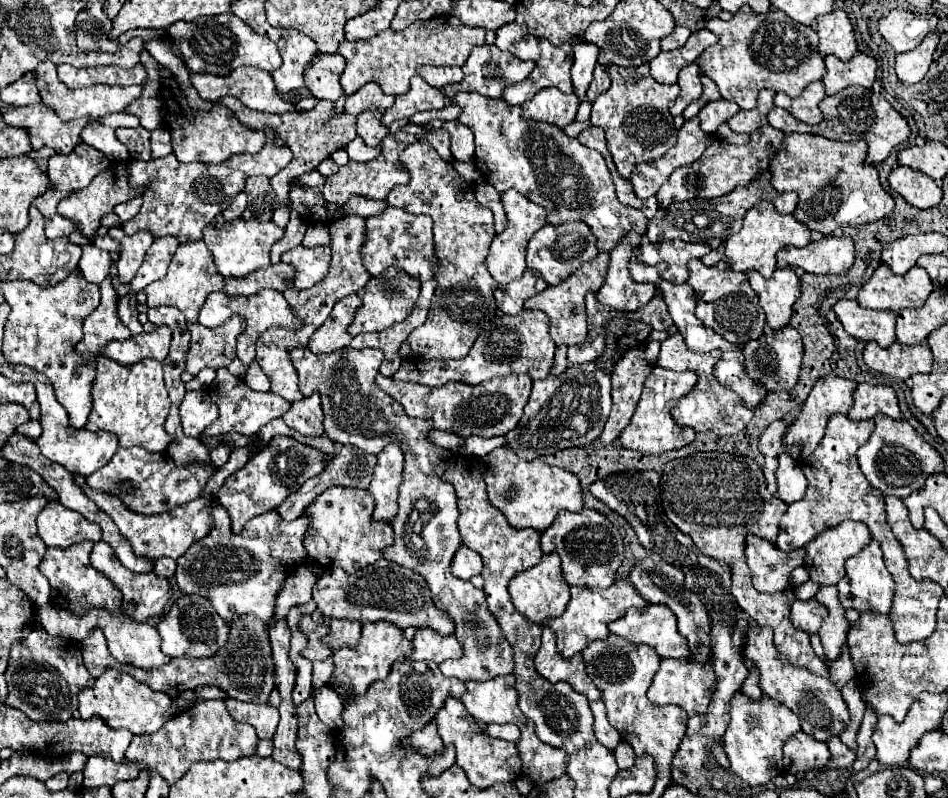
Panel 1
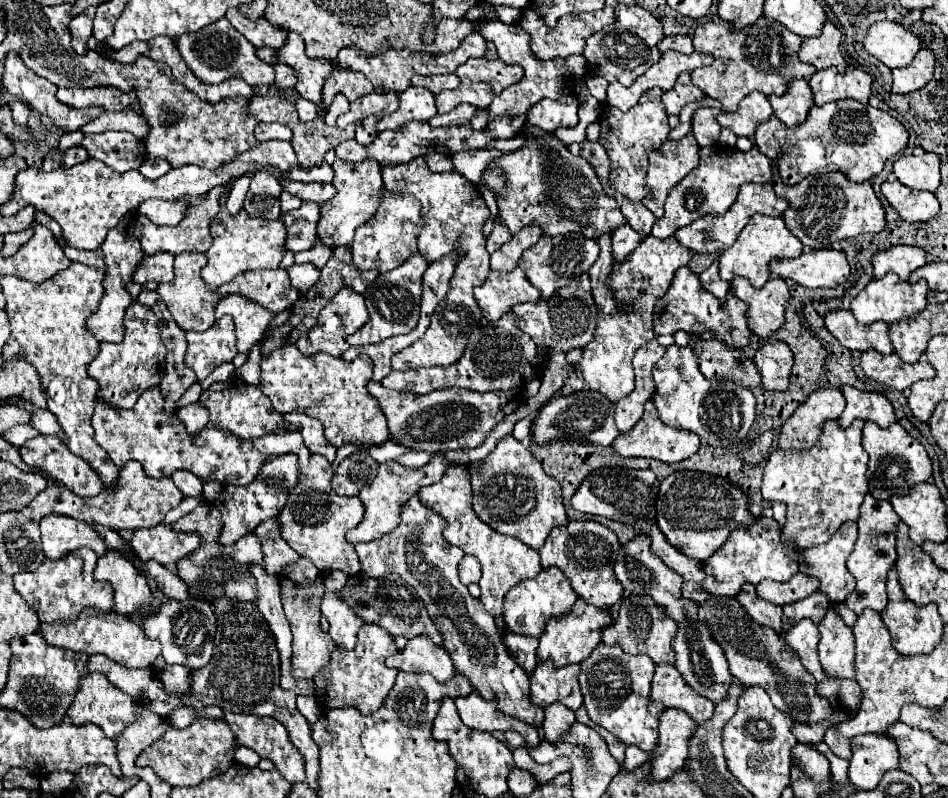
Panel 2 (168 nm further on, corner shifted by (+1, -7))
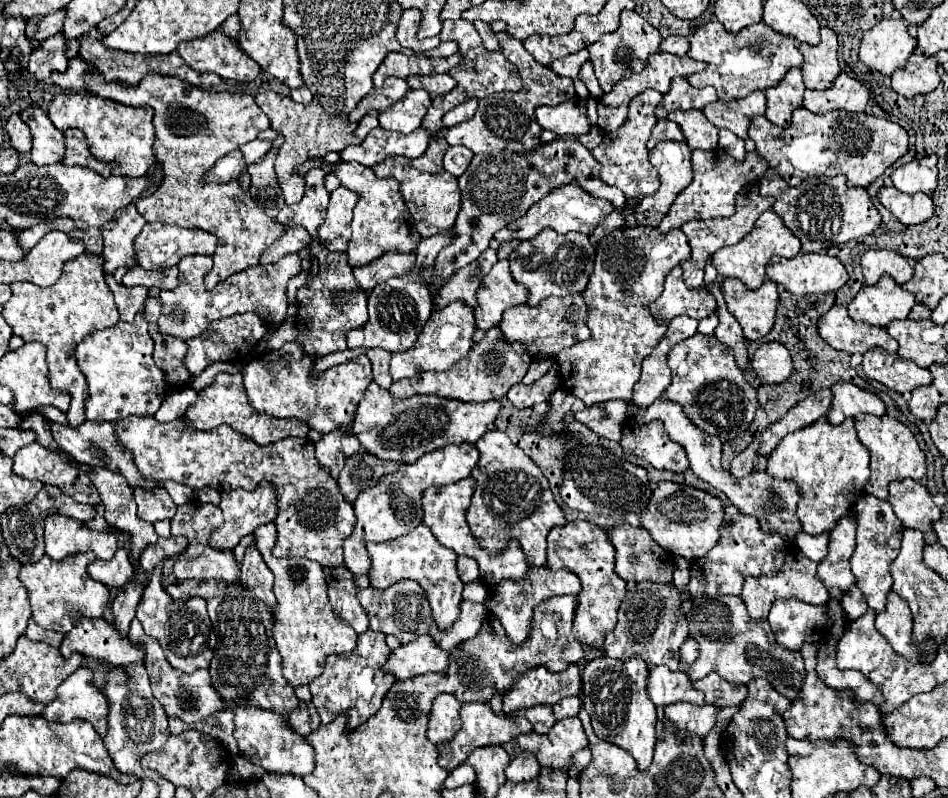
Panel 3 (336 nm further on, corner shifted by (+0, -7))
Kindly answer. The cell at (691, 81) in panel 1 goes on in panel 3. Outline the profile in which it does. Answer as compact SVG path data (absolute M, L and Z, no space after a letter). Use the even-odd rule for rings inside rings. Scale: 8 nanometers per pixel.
M676 78L672 80L670 92L664 96L660 108L658 108L658 118L666 118L668 112L672 110L688 110L688 108L698 108L702 110L706 104L716 102L716 90L712 86L706 86L702 90L694 90L686 78Z

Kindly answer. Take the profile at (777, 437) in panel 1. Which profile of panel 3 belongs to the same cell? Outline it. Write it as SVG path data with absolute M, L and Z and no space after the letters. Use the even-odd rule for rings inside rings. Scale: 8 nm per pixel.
M754 440L752 444L748 444L746 450L742 450L730 464L730 472L736 476L736 478L742 478L742 476L748 476L754 468L754 462L758 458L758 448L760 448L760 442Z

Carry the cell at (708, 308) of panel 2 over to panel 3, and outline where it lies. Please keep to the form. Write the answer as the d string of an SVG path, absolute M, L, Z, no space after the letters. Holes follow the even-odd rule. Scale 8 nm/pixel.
M676 266L666 278L660 298L650 304L650 310L660 324L668 324L680 314L702 320L716 312L716 302L706 288L688 288L682 278L682 268Z

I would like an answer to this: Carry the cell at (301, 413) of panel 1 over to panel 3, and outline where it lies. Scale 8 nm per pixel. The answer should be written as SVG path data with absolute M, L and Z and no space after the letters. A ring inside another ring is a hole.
M330 432L324 434L318 442L314 442L316 446L316 458L320 462L322 468L330 470L330 474L334 478L338 478L338 472L344 468L344 454L340 448L340 432Z

